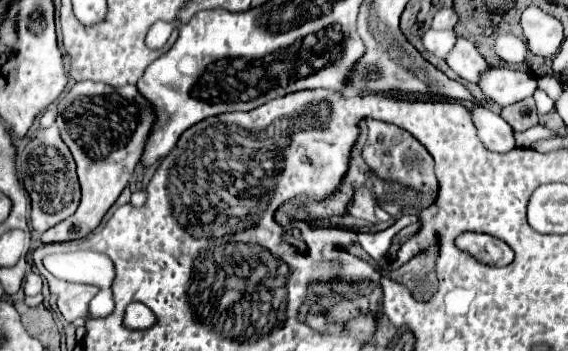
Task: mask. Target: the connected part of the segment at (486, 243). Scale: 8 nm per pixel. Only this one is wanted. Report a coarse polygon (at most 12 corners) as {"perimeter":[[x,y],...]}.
{"perimeter":[[466,231],[456,245],[478,261],[504,267],[514,251],[488,233]]}

